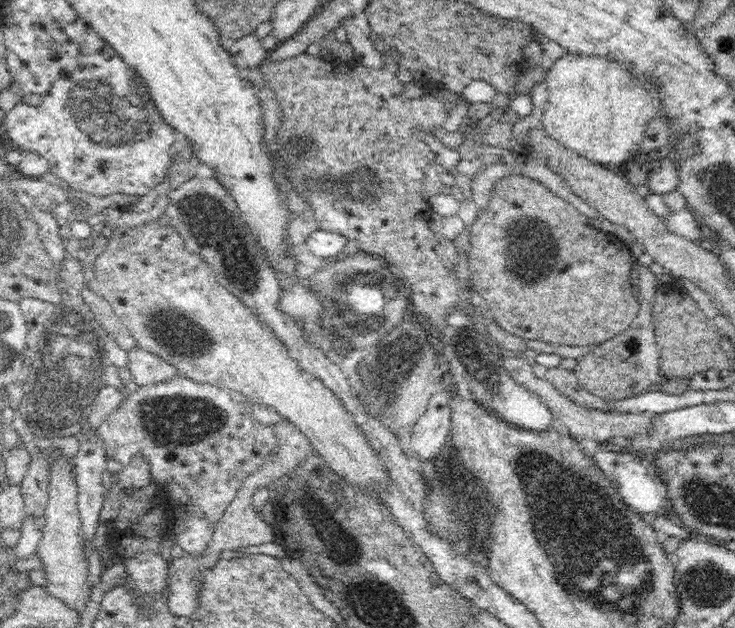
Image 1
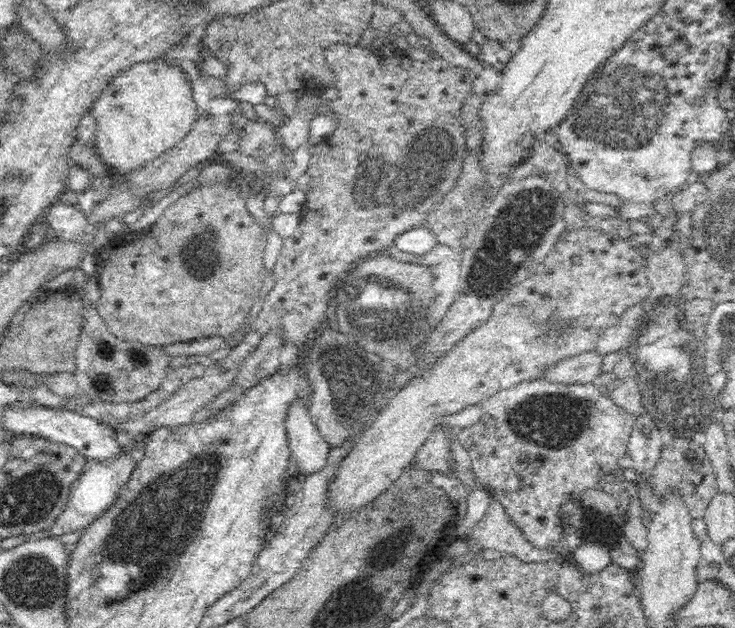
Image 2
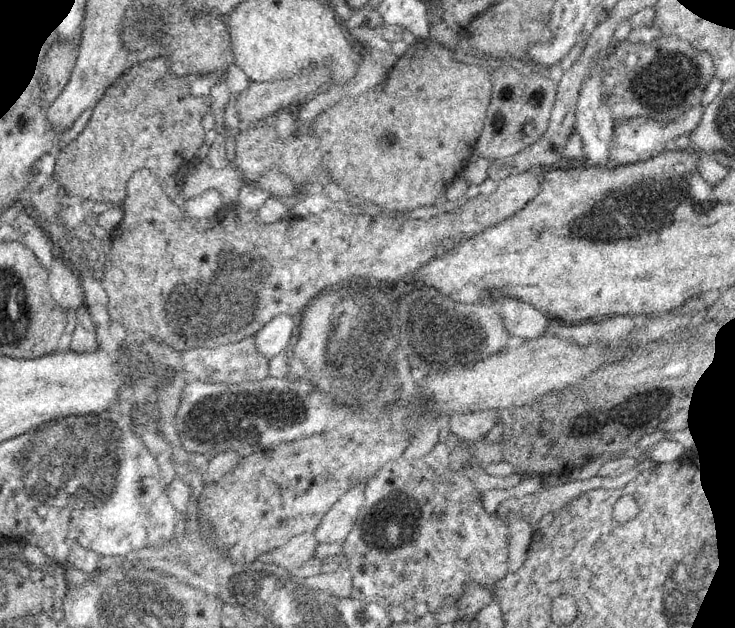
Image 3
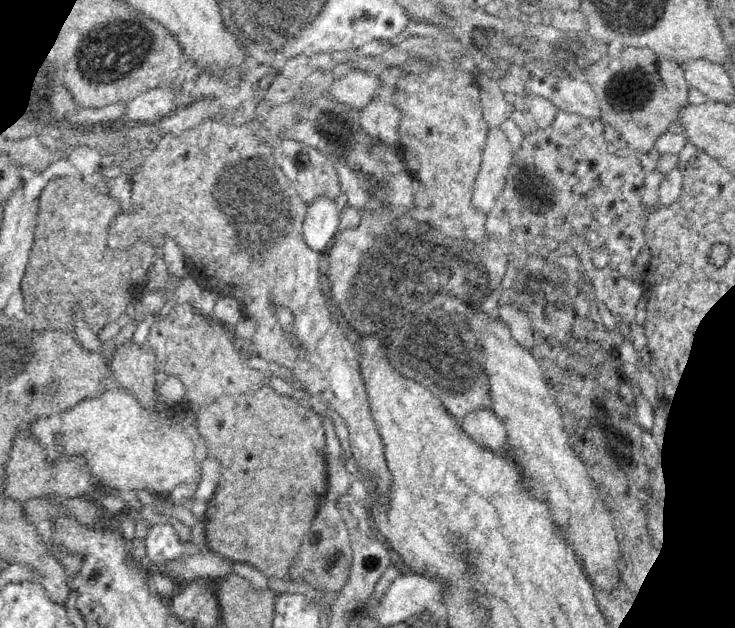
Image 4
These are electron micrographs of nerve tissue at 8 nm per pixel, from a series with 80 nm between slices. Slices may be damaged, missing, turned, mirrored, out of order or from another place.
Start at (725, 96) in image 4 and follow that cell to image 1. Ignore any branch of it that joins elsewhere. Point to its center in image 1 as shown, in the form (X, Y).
(11, 508)

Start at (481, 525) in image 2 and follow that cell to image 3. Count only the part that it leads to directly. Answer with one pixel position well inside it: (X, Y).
(520, 535)

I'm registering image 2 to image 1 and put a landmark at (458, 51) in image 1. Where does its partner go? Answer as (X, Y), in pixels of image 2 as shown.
(276, 51)

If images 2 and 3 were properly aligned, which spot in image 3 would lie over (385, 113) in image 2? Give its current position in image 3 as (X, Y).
(176, 250)

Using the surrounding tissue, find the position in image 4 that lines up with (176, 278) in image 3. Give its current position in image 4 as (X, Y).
(209, 199)

